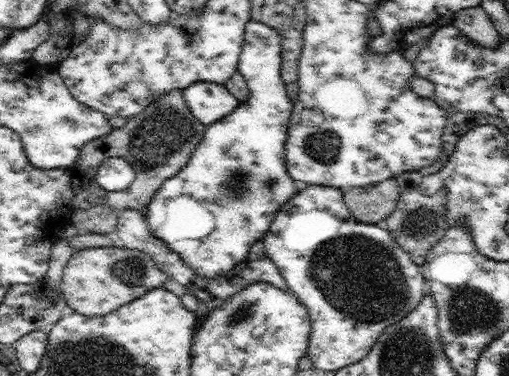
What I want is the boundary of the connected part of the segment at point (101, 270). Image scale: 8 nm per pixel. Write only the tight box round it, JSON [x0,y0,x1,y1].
[60,246,168,318]

